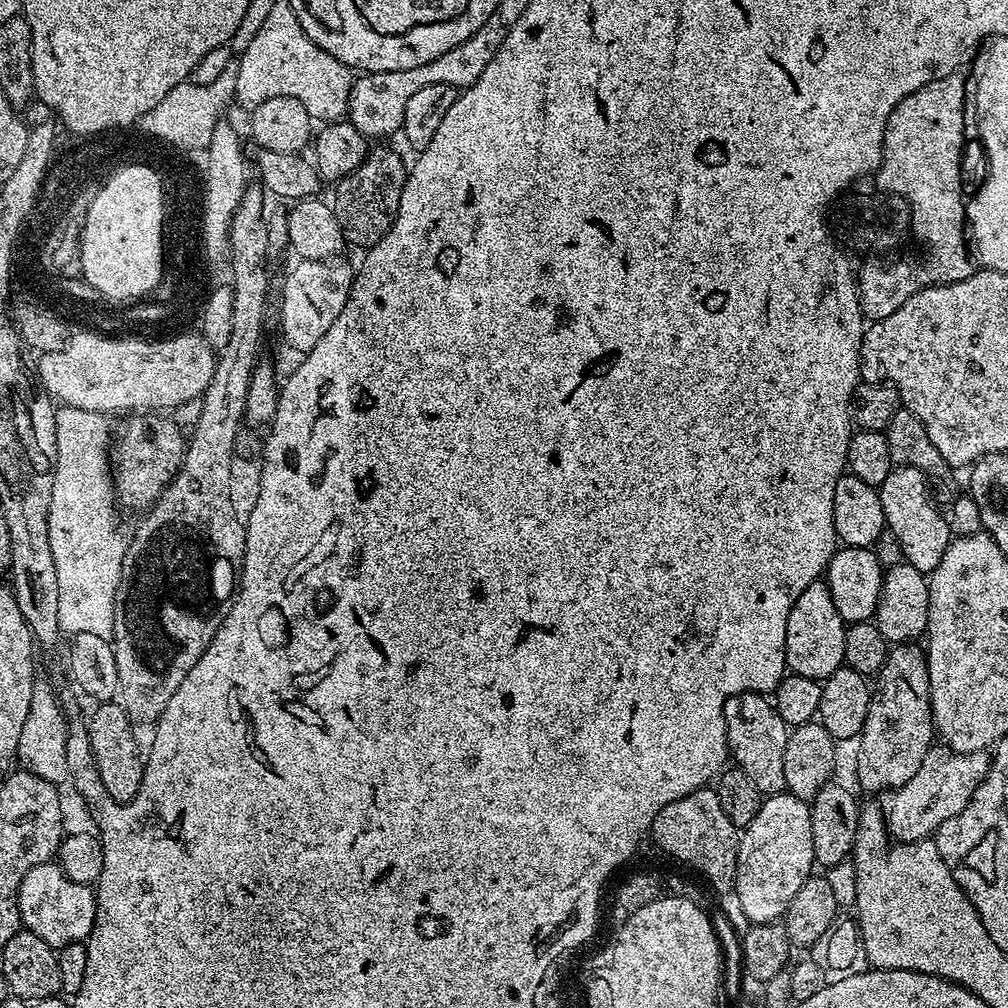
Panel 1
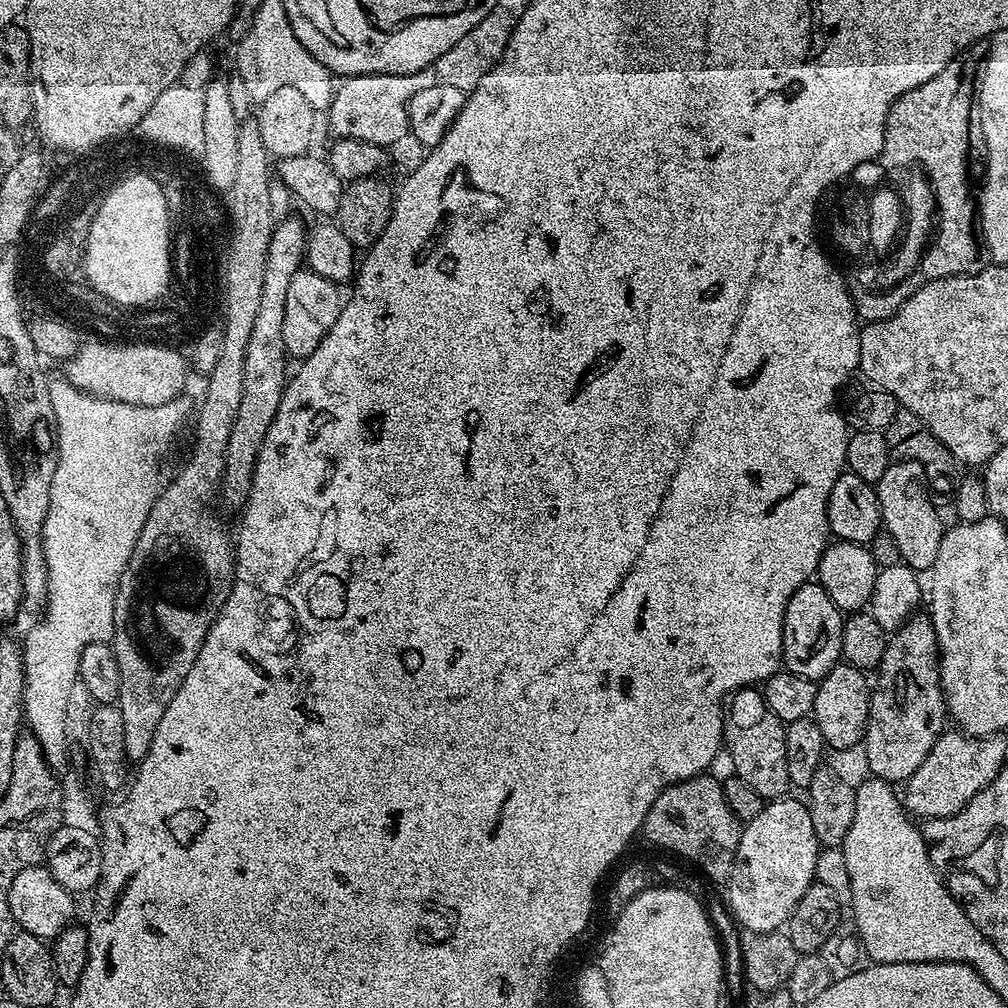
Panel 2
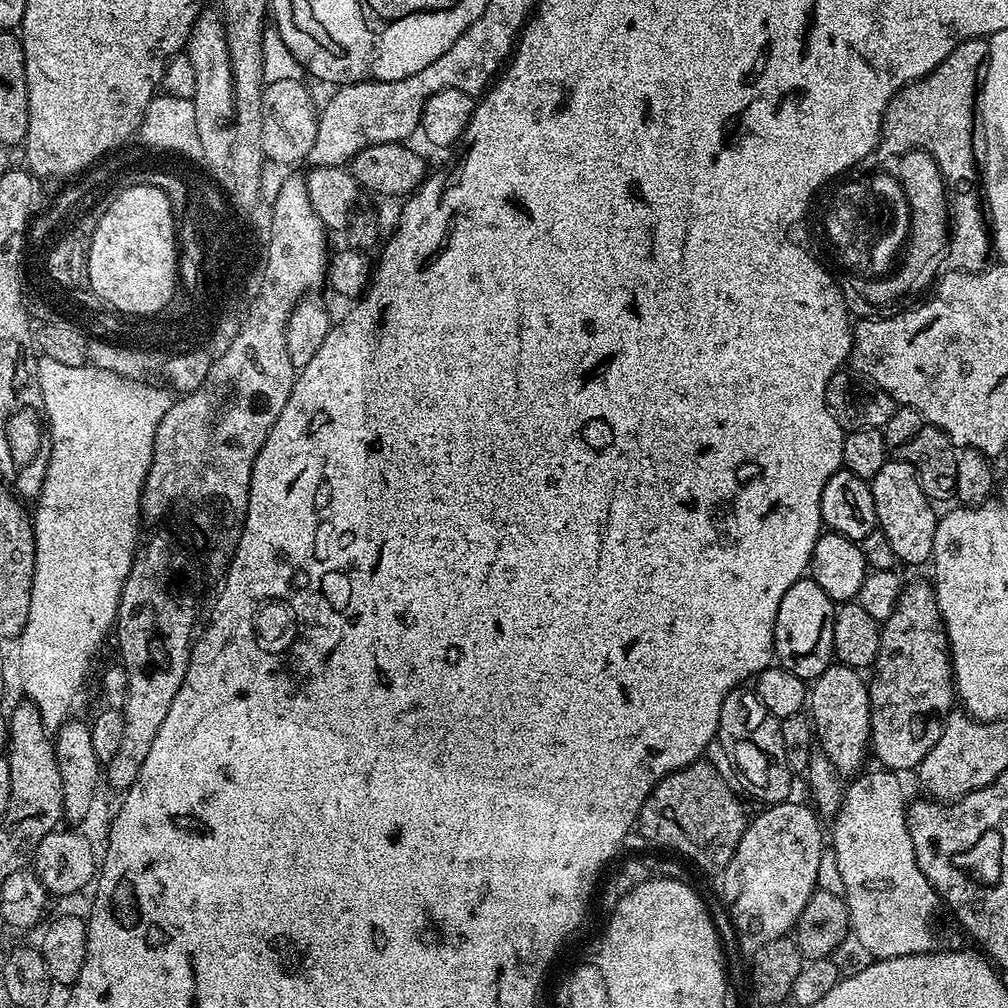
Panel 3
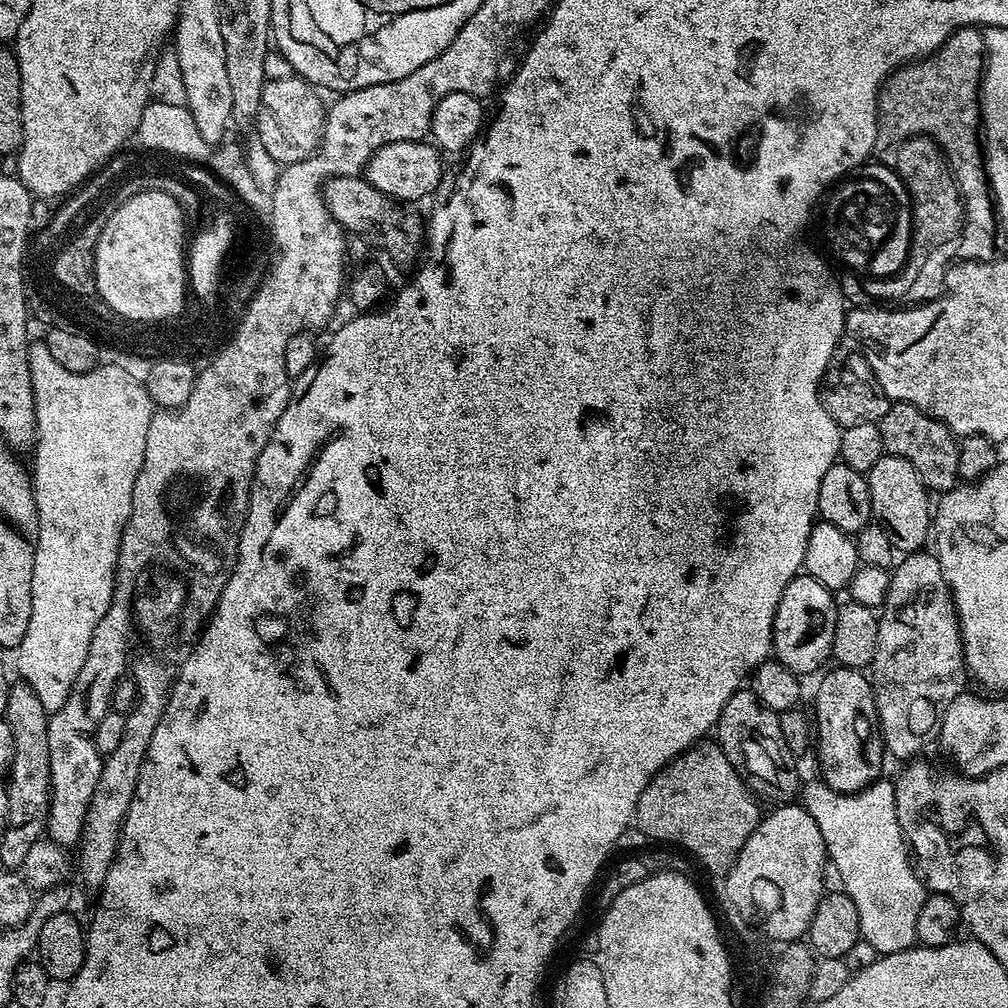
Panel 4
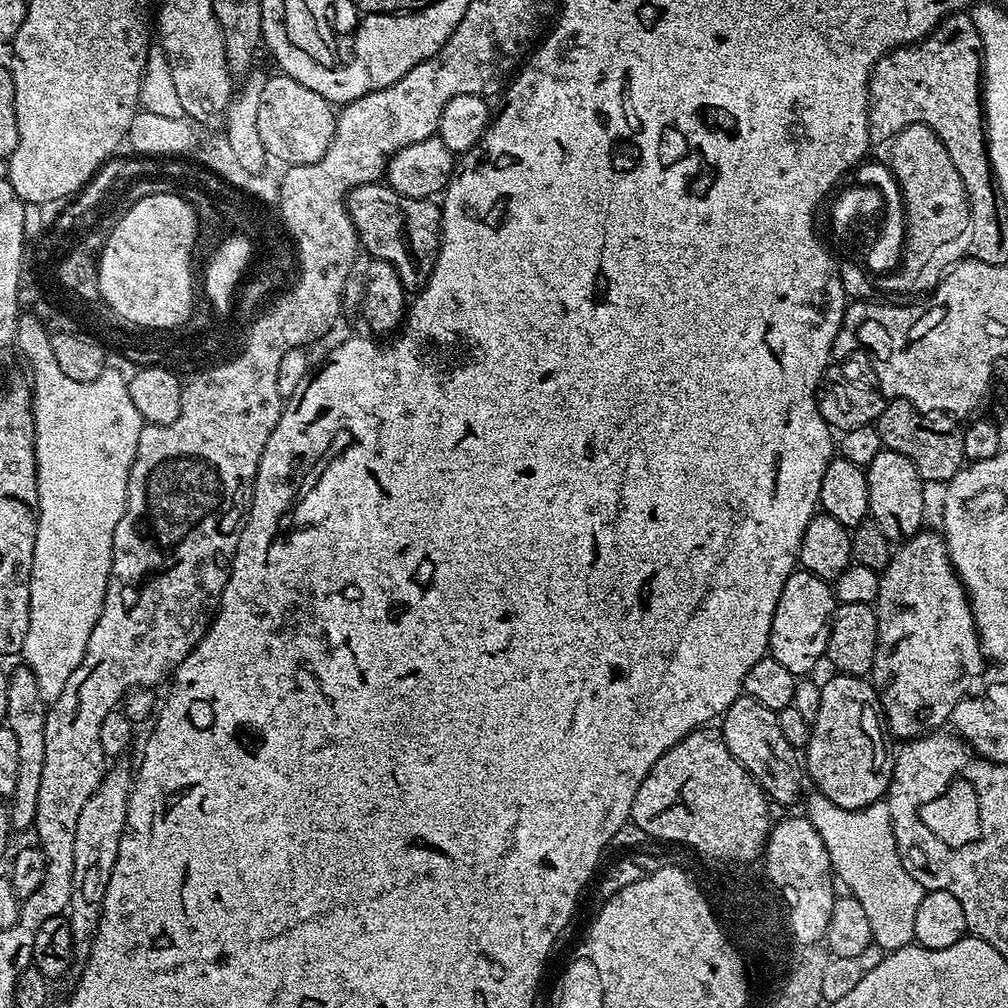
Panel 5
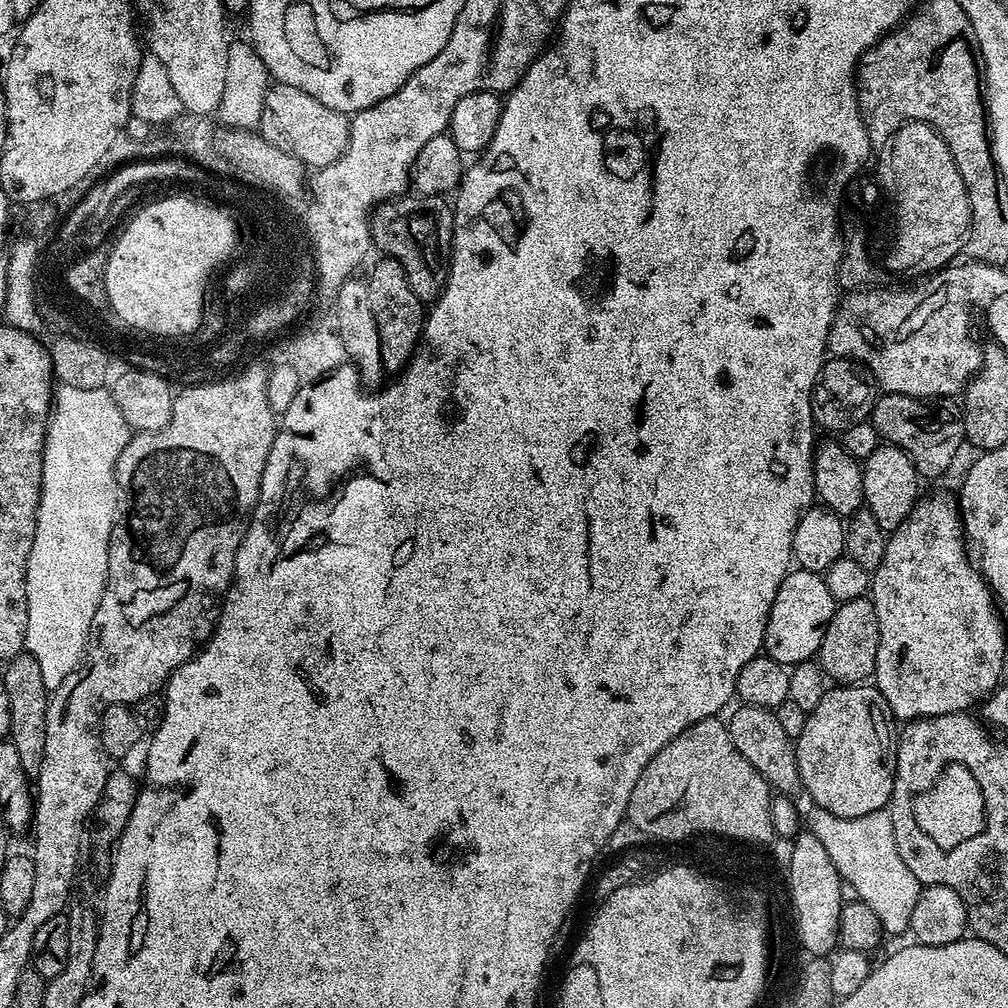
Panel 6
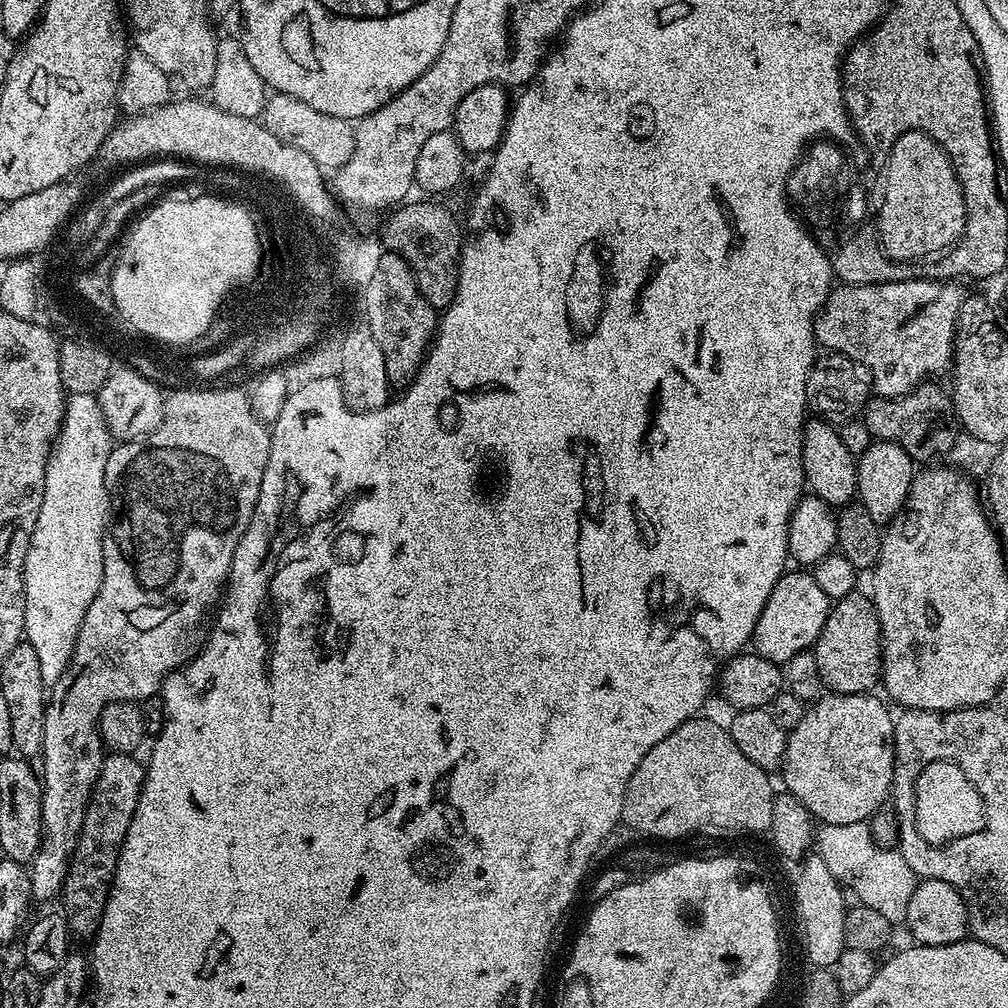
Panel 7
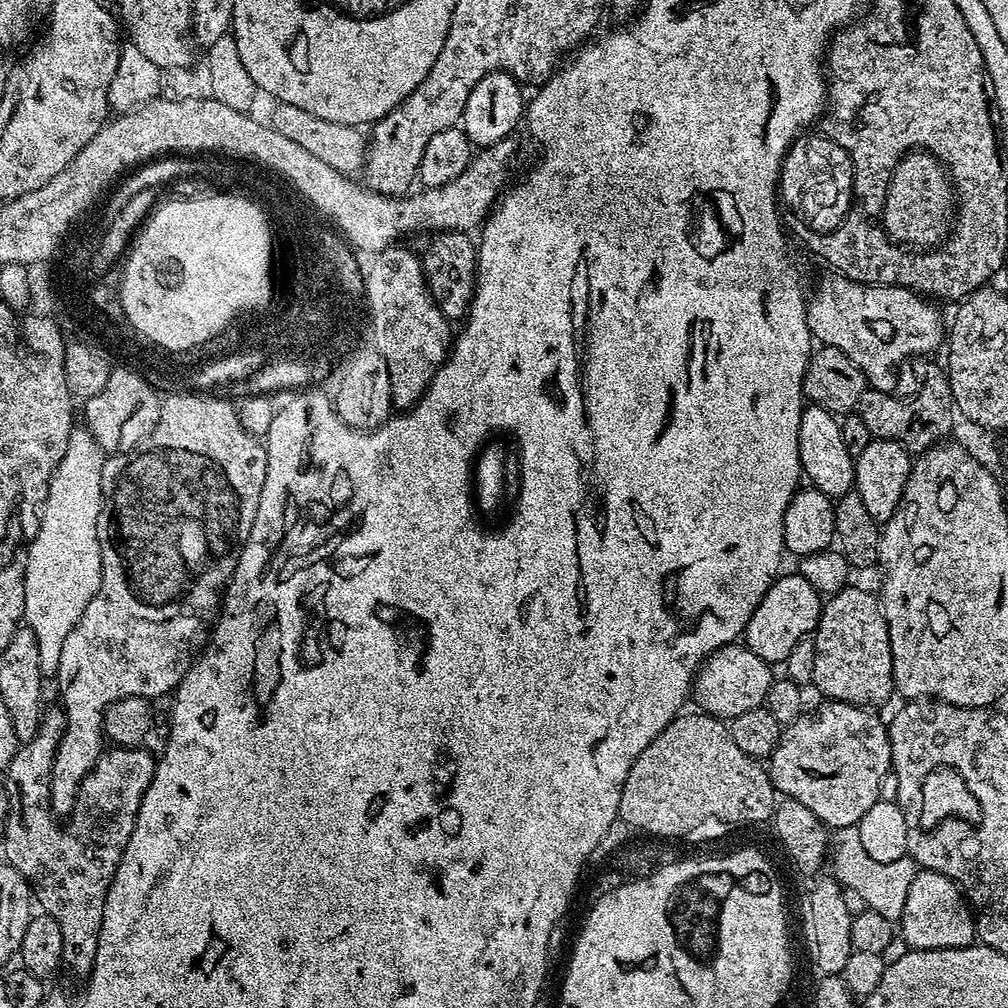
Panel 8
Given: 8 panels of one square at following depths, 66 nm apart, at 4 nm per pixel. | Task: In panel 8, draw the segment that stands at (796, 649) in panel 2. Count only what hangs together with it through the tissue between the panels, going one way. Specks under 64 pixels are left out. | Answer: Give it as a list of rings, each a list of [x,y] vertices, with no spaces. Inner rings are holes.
[[[781,574],[776,581],[766,590],[762,602],[750,614],[750,622],[744,627],[743,643],[758,658],[767,664],[779,665],[798,646],[798,642],[811,637],[816,631],[816,623],[820,620],[822,596],[814,586],[799,574],[787,576]]]

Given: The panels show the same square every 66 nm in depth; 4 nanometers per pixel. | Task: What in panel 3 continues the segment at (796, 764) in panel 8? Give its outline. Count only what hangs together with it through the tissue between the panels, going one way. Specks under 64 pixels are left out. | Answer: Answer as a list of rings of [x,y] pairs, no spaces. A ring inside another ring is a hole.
[[[833,662],[829,664],[810,688],[810,716],[814,721],[814,732],[821,746],[825,748],[830,762],[838,772],[855,773],[864,760],[864,752],[869,751],[872,738],[870,726],[870,687],[867,679],[863,680],[861,673],[845,664]]]

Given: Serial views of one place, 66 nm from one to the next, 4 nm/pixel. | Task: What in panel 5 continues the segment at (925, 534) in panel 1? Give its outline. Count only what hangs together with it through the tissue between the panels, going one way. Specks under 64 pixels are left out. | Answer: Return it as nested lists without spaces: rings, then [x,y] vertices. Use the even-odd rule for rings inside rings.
[[[882,450],[878,454],[878,458],[874,458],[874,462],[868,464],[866,475],[868,478],[868,514],[871,523],[876,524],[878,530],[882,530],[882,534],[886,534],[888,541],[903,542],[921,531],[923,524],[920,523],[924,520],[924,488],[926,488],[926,484],[920,479],[914,462],[910,462],[910,458],[897,452]]]

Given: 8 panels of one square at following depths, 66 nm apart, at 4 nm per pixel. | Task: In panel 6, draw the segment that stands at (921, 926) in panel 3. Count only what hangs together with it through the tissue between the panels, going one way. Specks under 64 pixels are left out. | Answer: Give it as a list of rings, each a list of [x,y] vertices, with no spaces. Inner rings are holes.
[[[812,806],[809,809],[808,816],[806,812],[807,831],[816,836],[822,846],[826,846],[826,854],[830,854],[830,862],[834,862],[841,881],[854,888],[856,899],[870,906],[870,910],[874,910],[885,934],[891,937],[900,936],[904,932],[905,935],[909,931],[908,923],[918,895],[918,885],[914,874],[910,874],[910,866],[906,866],[906,862],[902,862],[902,854],[896,852],[891,815],[881,810],[874,814],[862,814],[862,818],[838,818],[825,808]]]

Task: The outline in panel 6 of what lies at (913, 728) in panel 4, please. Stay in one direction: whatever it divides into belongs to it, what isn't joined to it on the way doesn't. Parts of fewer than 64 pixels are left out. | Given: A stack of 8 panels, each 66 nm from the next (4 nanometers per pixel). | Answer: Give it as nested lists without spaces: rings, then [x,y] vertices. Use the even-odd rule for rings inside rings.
[[[926,496],[917,499],[902,526],[887,537],[882,566],[870,576],[870,599],[878,618],[874,687],[900,722],[971,709],[975,700],[983,701],[996,691],[1004,672],[1004,624],[996,613],[998,604],[991,588],[970,563],[957,501]]]

